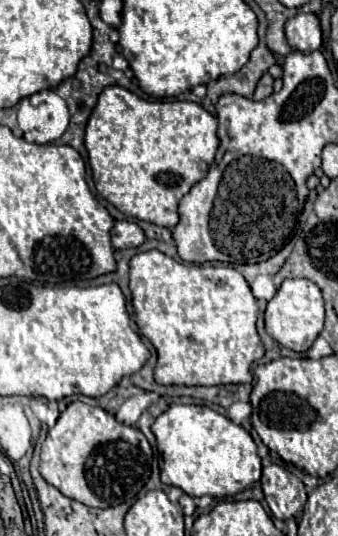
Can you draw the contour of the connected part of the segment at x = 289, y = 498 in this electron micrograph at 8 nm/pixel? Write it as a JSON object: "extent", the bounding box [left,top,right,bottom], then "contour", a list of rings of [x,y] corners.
{"extent":[260,464,308,520],"contour":[[[268,464],[262,470],[260,484],[266,502],[278,520],[300,516],[308,494],[305,485],[292,472],[278,464]]]}

